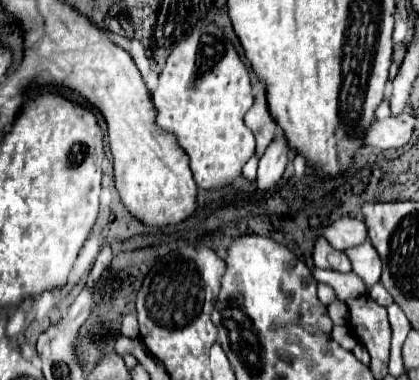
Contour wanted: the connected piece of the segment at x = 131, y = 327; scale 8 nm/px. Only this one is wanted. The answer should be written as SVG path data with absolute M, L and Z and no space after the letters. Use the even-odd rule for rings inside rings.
M129 313L129 315L123 319L121 333L127 335L127 337L133 337L133 339L139 335L139 325L137 325L137 315L135 315L135 313Z

